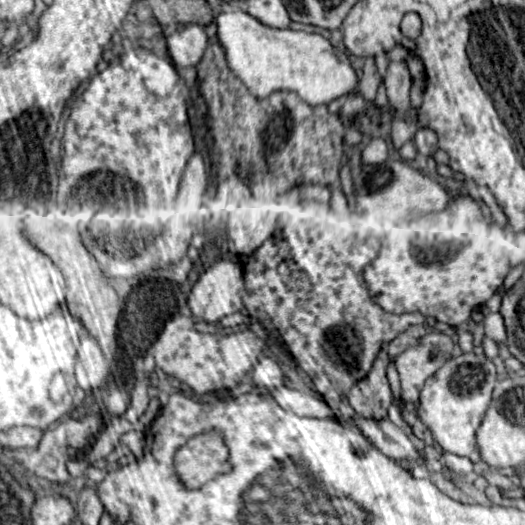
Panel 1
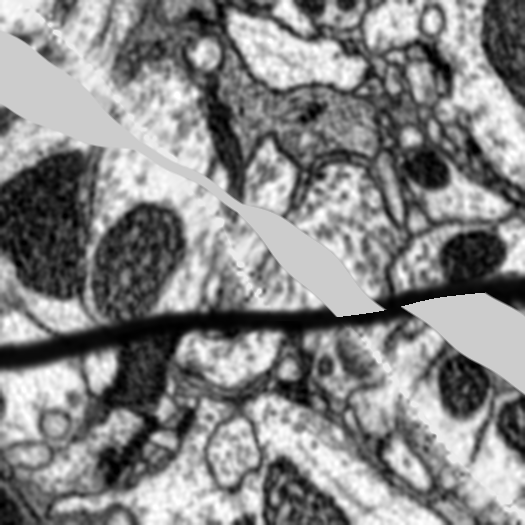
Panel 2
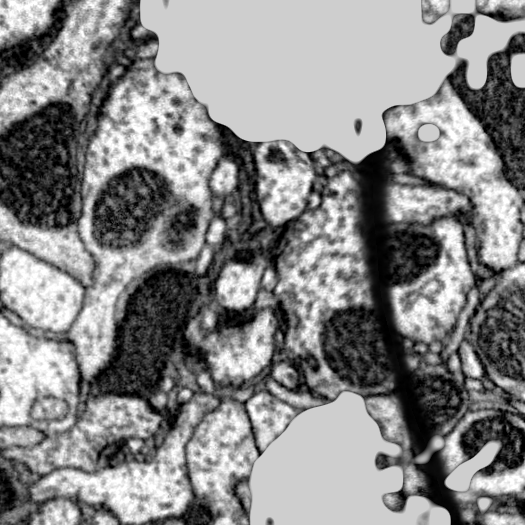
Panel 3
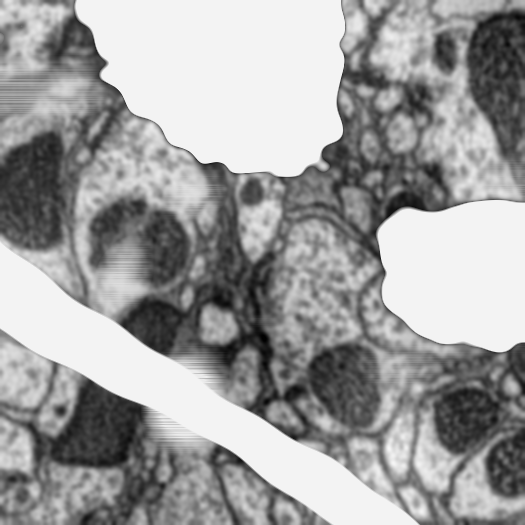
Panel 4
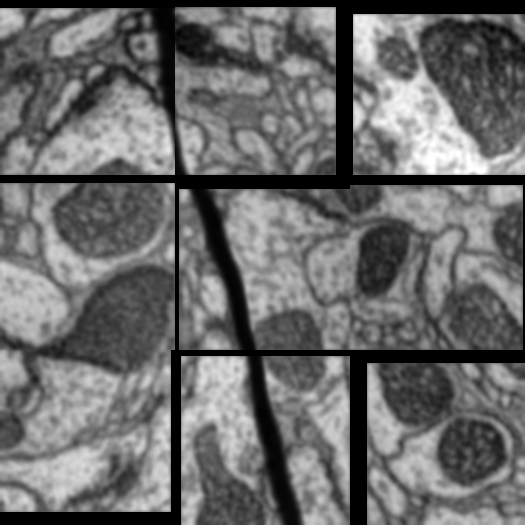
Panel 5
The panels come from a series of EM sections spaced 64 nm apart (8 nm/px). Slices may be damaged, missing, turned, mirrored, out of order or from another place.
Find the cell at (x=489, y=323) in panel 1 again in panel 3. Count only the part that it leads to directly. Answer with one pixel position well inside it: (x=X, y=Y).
(x=472, y=368)

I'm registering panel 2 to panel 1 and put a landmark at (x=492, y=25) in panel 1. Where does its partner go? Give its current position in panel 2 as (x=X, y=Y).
(x=513, y=15)

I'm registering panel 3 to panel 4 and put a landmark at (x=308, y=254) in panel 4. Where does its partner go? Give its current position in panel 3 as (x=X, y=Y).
(x=344, y=212)

